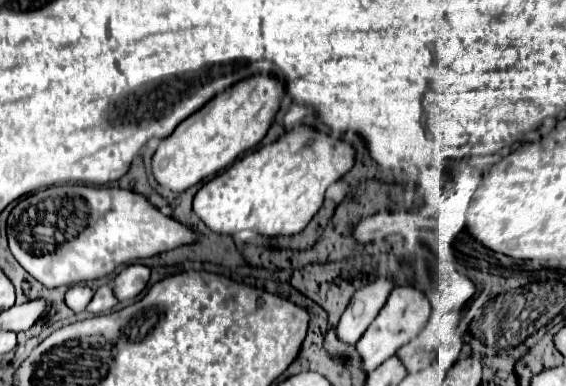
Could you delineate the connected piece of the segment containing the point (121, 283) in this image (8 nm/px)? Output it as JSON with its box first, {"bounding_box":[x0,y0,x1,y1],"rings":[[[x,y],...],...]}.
{"bounding_box":[113,263,151,301],"rings":[[[141,263],[127,265],[127,267],[115,277],[115,283],[113,283],[115,297],[117,297],[119,301],[137,297],[137,295],[147,287],[149,275],[151,275],[151,269],[145,267],[145,265],[141,265]]]}

